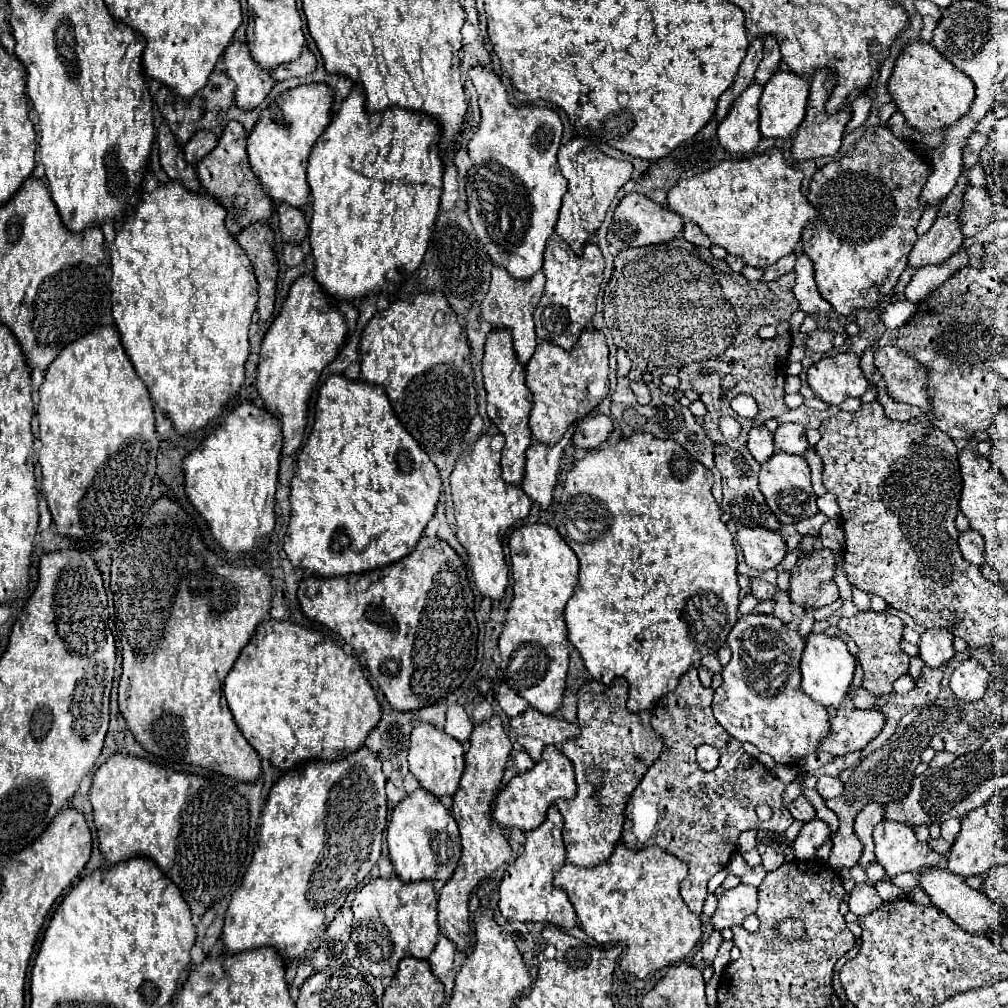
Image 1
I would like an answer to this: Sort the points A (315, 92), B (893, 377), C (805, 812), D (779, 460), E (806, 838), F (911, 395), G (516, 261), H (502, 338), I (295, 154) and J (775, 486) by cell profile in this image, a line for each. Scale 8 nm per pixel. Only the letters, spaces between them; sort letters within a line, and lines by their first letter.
A I
B F
C
D J
E
G
H

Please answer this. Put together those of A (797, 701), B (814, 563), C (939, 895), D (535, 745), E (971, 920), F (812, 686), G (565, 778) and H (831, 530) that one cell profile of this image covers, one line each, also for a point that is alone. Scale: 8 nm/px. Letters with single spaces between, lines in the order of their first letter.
A
B
C E
D
F
G
H

